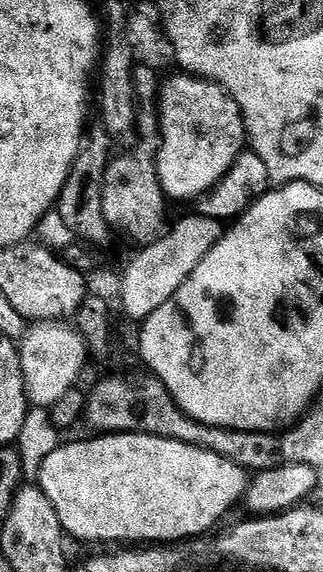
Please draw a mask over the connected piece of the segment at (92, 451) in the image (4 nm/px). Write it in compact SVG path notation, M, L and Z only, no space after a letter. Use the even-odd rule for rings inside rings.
M116 433L93 438L97 439L69 443L66 447L65 444L57 446L41 466L40 489L47 493L51 505L55 505L55 513L59 513L59 521L70 540L113 543L109 545L137 545L142 541L153 545L177 545L185 541L181 539L208 536L218 526L216 523L236 503L244 500L251 482L250 472L235 465L235 461L227 461L227 457L219 457L219 453L187 445L183 441Z

